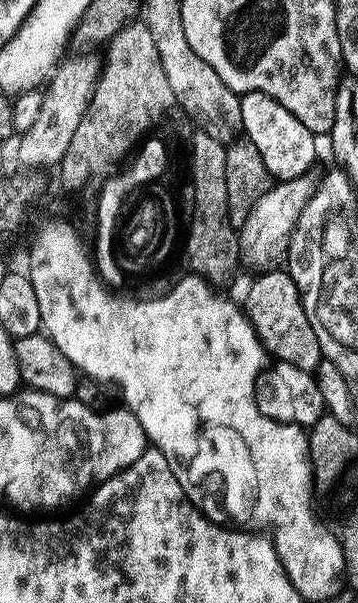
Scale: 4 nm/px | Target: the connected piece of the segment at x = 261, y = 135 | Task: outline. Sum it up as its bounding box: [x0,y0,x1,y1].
[239,91,317,181]

